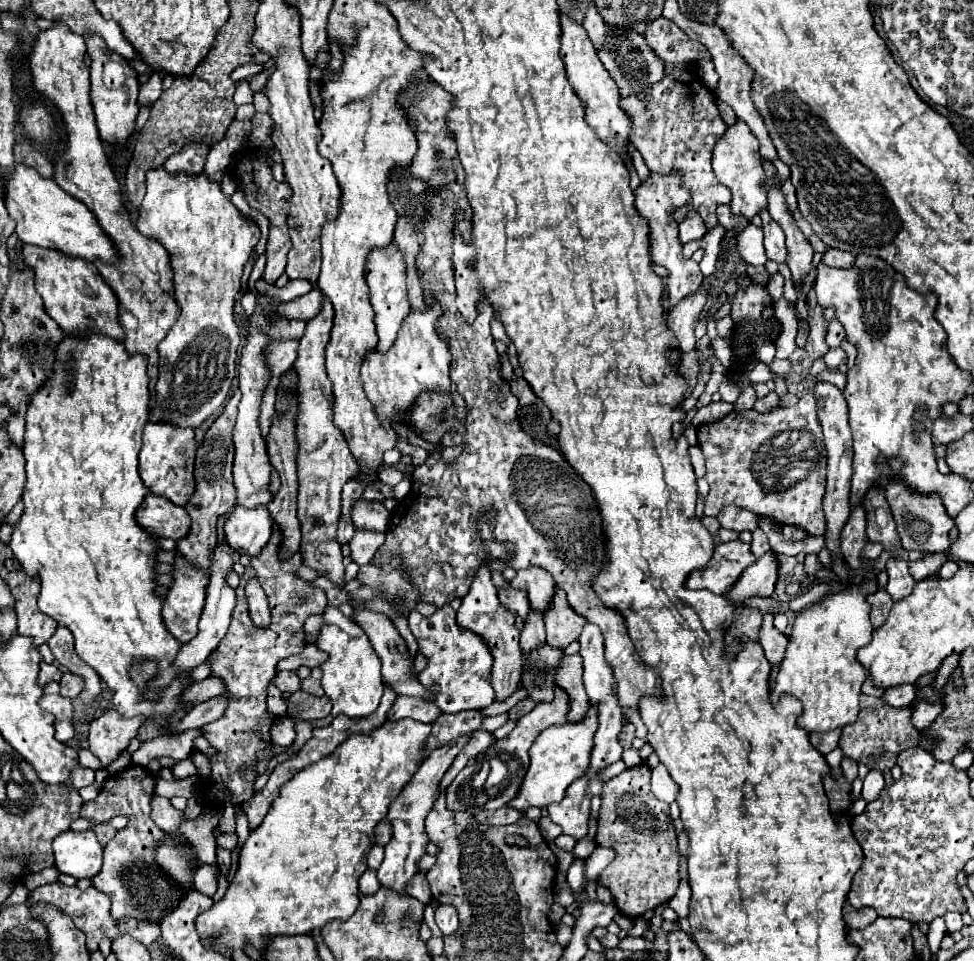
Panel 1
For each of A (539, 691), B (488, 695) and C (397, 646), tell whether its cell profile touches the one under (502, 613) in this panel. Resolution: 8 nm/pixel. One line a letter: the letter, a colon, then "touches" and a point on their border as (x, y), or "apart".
A: touches (521, 672)
B: touches (486, 645)
C: apart

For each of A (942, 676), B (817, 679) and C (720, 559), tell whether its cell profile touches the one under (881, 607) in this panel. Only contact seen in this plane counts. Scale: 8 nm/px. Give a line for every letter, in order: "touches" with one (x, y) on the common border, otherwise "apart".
A: apart
B: touches (869, 608)
C: apart

